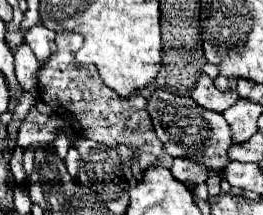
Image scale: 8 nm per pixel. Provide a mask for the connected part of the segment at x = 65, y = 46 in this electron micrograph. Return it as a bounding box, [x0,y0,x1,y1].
[39,32,164,170]

